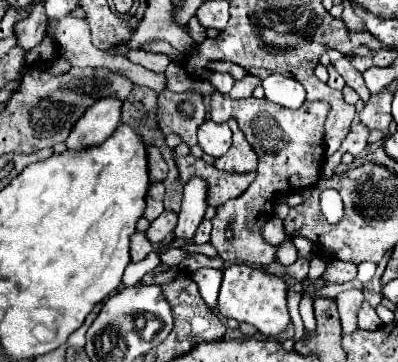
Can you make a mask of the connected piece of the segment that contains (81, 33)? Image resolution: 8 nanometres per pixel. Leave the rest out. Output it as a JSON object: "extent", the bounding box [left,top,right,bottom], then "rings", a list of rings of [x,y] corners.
{"extent":[50,16,166,92],"rings":[[[66,16],[66,18],[58,20],[58,22],[50,22],[50,26],[54,26],[54,30],[56,30],[56,38],[58,38],[58,44],[60,44],[60,54],[72,66],[80,66],[80,68],[86,68],[86,66],[92,66],[92,68],[110,68],[110,70],[126,74],[128,78],[134,80],[134,84],[148,86],[148,88],[152,88],[156,92],[166,90],[166,76],[164,74],[156,74],[156,72],[150,72],[150,70],[146,70],[146,68],[142,68],[138,64],[132,64],[124,56],[114,56],[114,54],[104,52],[104,50],[96,50],[96,46],[92,46],[92,42],[90,42],[90,26],[88,26],[88,22],[84,18]]]}

